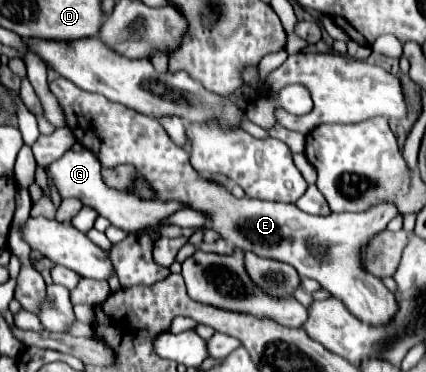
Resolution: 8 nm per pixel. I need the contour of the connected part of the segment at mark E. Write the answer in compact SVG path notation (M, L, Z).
M57 78L49 86L51 86L51 92L57 96L57 100L67 116L67 126L73 130L73 136L77 138L77 142L83 144L85 148L89 148L99 158L99 162L103 166L113 168L119 164L133 164L139 170L139 174L153 186L153 190L157 192L157 200L181 200L181 202L187 202L193 210L207 212L211 218L209 228L219 232L235 248L251 250L263 258L275 258L275 260L291 264L299 272L299 276L317 280L325 290L329 290L335 298L339 298L353 316L357 316L365 324L375 324L375 326L387 324L387 320L391 320L391 316L395 316L395 308L399 308L395 296L383 286L383 282L379 278L367 274L361 266L363 246L371 240L371 236L385 230L391 218L399 216L399 210L395 208L395 204L391 204L391 202L375 204L375 208L367 208L367 212L357 212L357 214L347 212L347 214L311 216L311 214L299 210L295 204L253 200L249 196L237 200L227 188L213 184L205 176L197 174L193 170L193 166L189 164L189 154L183 152L183 148L177 146L167 136L167 132L161 128L161 124L157 120L151 120L151 116L143 116L141 112L123 108L123 104L109 102L107 98L103 98L99 94L83 92L67 78Z

